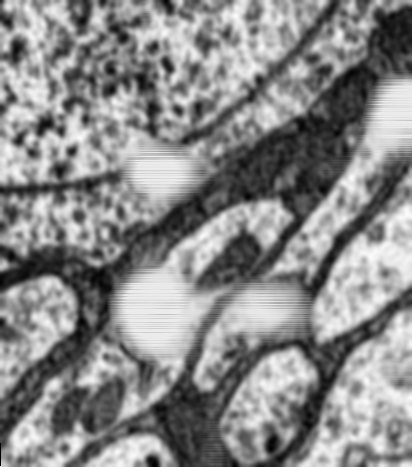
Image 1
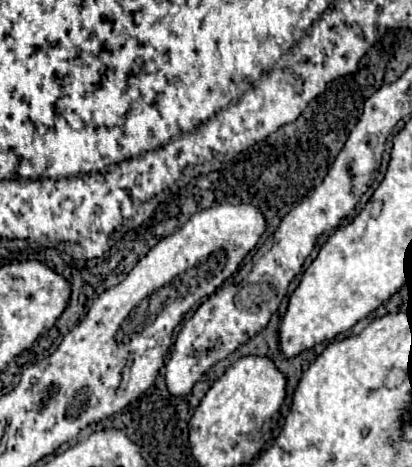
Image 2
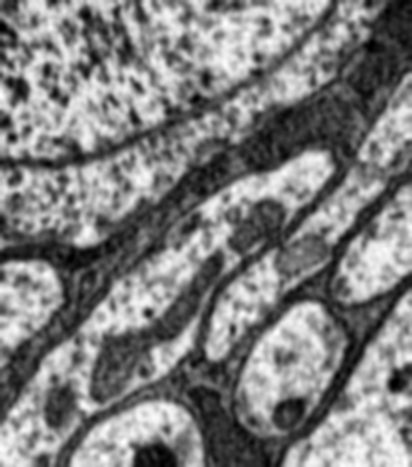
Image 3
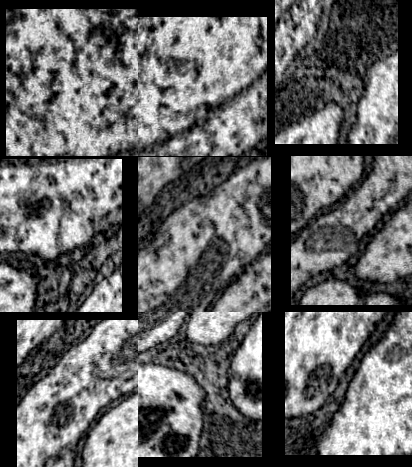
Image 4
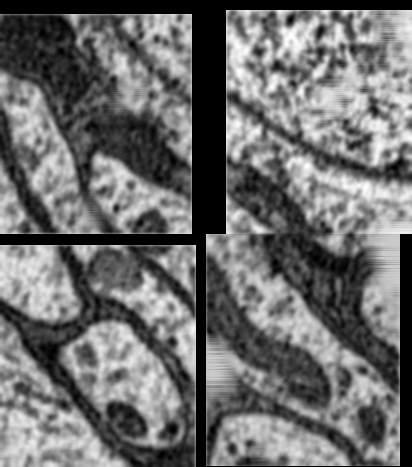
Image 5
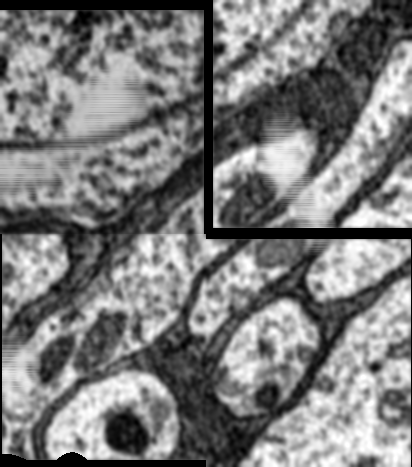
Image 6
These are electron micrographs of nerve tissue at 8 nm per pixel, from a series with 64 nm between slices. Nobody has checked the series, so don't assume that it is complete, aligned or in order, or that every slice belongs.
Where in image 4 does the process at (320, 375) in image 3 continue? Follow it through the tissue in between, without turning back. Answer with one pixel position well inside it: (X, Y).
(320, 334)

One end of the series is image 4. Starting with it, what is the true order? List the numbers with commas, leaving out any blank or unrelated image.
4, 5, 3, 6, 1, 2

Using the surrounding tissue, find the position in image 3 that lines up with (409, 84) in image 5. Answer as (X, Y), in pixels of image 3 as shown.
(57, 48)

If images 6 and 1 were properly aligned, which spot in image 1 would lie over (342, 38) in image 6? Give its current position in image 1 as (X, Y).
(334, 87)

